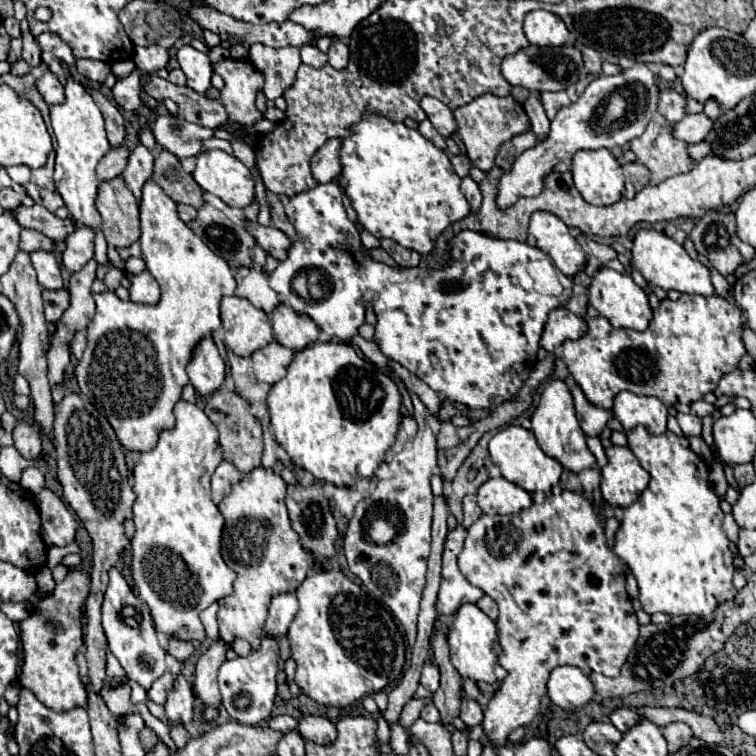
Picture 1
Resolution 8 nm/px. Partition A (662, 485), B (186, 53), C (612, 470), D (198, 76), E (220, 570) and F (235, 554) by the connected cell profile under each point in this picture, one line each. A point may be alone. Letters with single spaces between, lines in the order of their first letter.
A
B D
C
E
F

